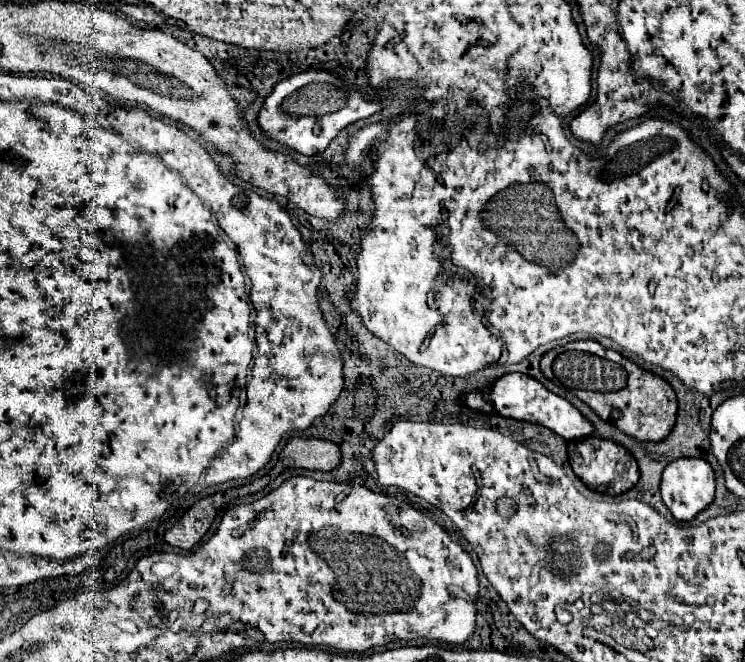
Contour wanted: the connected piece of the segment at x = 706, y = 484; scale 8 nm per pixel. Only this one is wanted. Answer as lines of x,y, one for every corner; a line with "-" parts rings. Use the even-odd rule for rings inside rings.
680,458
668,464
668,468
664,468
662,472
662,500
676,520
692,520
700,510
704,510
714,500
714,490
714,472
704,458

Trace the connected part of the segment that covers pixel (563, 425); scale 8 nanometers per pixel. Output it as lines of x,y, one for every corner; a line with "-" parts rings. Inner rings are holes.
506,374
498,380
494,380
494,384
490,384
484,390
466,392
464,406
468,406
470,410
480,410
484,414
500,414
500,416
514,418
514,420
542,424
542,426
554,430
556,434
560,434
564,440
580,440
580,438
592,434
592,424
586,418
582,418
582,414
568,400
552,394
550,390
546,390
538,380
530,378
528,374

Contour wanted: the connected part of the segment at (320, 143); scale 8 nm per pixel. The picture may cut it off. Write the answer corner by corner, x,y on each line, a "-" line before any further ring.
300,72
274,86
258,112
258,126
270,140
284,144
298,154
312,156
326,150
342,128
372,116
380,108
382,104
378,98
348,92
346,84
330,72

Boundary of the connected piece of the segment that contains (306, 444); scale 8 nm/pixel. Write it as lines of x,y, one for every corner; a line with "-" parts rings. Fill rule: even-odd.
290,438
280,458
294,460
296,468
328,472
340,464
340,450
334,442
320,438

